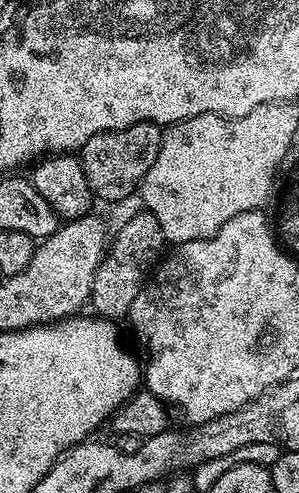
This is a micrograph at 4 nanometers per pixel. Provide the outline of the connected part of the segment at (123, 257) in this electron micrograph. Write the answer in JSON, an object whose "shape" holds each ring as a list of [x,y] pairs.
{"shape":[[[140,210],[140,213],[132,215],[117,230],[113,242],[111,239],[104,260],[95,271],[89,296],[91,309],[104,319],[123,319],[146,282],[152,268],[150,264],[161,257],[165,246],[162,228],[152,212]]]}

